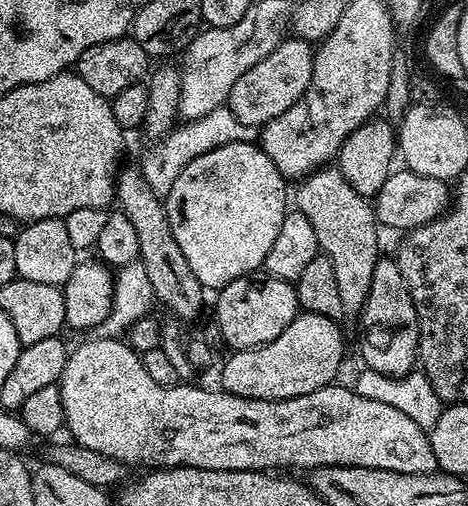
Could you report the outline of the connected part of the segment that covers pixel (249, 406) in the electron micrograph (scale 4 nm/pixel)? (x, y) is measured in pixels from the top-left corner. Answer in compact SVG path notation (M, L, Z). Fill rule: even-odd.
M92 337L91 342L83 342L76 350L72 349L67 356L67 363L63 369L63 374L59 378L57 383L59 391L61 392L61 400L65 404L65 426L69 431L71 429L70 437L74 439L78 445L85 448L93 448L93 452L101 452L101 456L109 456L113 460L122 462L128 467L134 468L134 466L147 466L143 468L170 468L172 466L192 466L193 468L209 468L210 470L262 470L264 472L283 472L286 466L292 466L295 470L304 470L304 472L310 472L321 468L322 466L356 466L357 468L381 468L382 470L388 470L389 472L405 472L406 474L429 474L436 469L435 457L433 456L433 448L431 447L431 440L428 431L422 430L417 424L405 415L405 413L399 411L397 408L393 408L392 404L383 404L379 400L371 400L366 396L359 395L354 388L350 385L339 386L340 384L332 384L329 386L322 386L317 388L317 392L309 392L305 396L293 396L289 400L253 400L252 398L246 398L245 396L237 396L236 394L228 394L226 390L222 388L216 388L216 390L202 390L199 386L191 386L195 384L176 384L173 386L162 386L157 384L157 380L153 380L149 377L149 372L145 372L145 364L142 357L136 354L126 341L119 338L96 338Z

